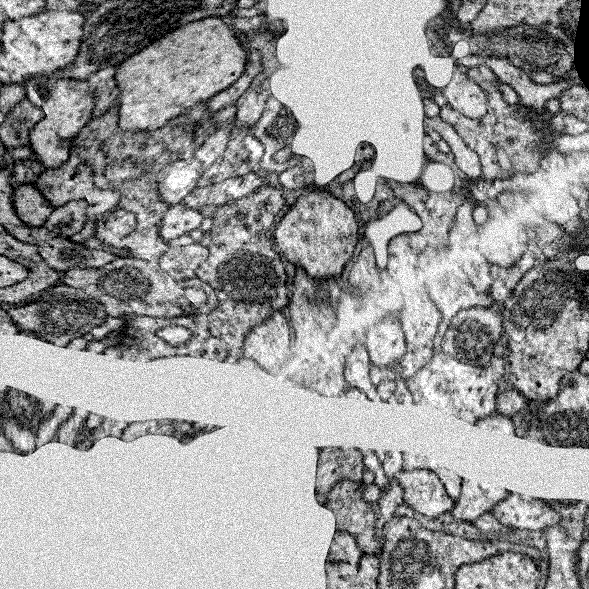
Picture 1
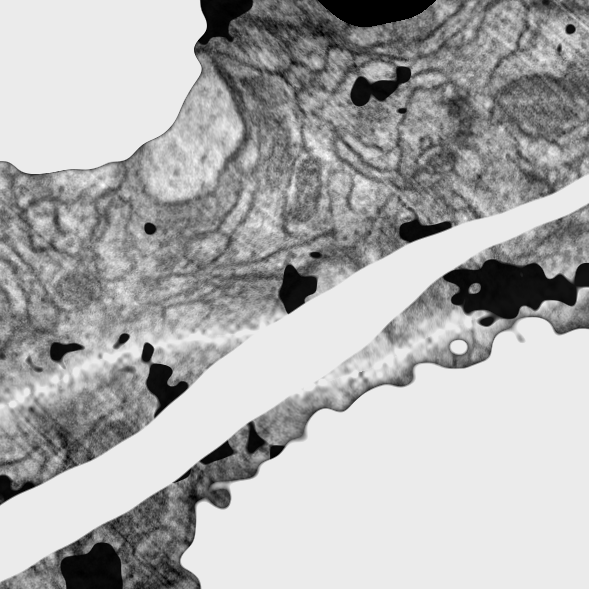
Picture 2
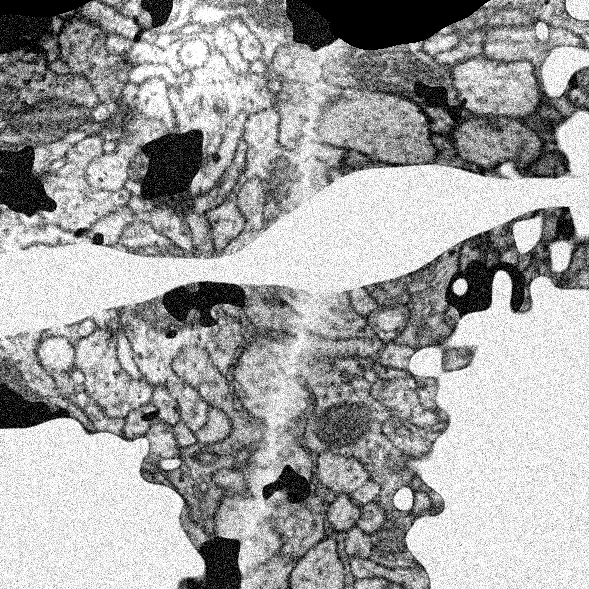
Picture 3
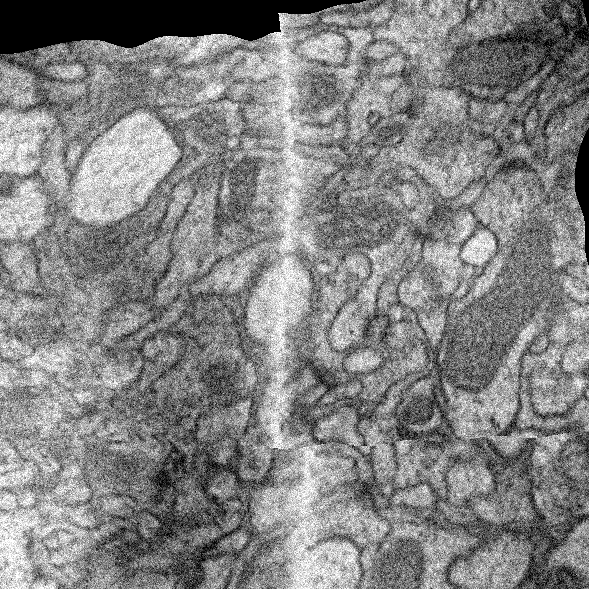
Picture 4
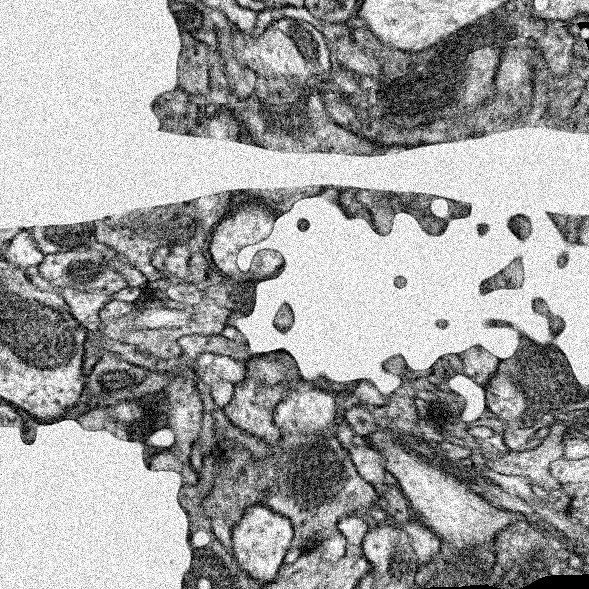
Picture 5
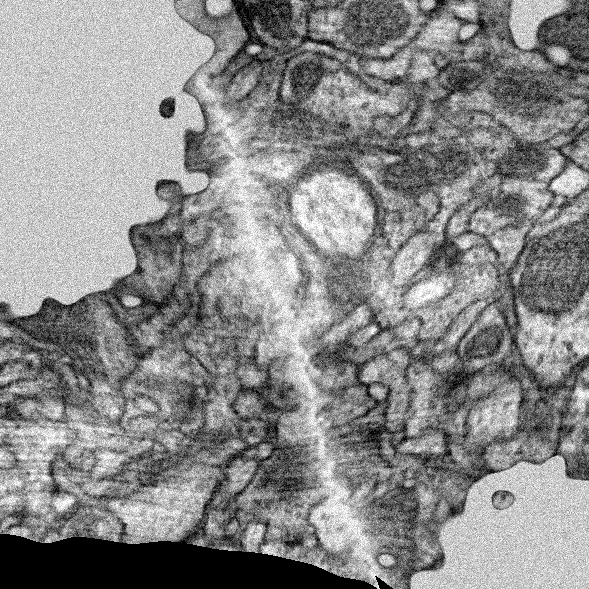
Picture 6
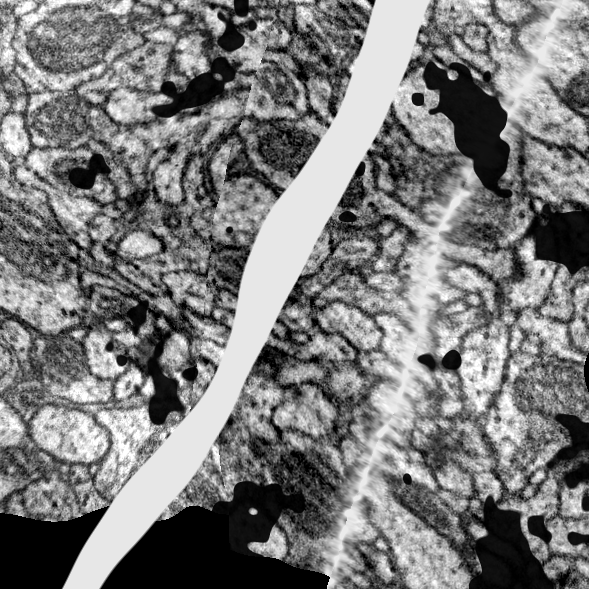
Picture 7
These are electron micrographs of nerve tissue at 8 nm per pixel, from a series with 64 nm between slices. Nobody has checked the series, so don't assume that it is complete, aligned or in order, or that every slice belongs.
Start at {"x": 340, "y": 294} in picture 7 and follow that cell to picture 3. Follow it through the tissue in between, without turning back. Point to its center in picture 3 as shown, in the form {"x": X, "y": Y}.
{"x": 346, "y": 421}

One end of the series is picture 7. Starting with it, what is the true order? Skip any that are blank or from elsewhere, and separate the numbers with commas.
7, 5, 6, 4, 2, 3, 1

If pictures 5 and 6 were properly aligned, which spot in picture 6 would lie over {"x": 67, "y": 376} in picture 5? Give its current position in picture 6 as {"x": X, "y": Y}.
{"x": 531, "y": 324}

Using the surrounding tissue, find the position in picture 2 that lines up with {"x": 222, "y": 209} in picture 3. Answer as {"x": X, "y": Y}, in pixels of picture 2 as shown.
{"x": 367, "y": 184}

